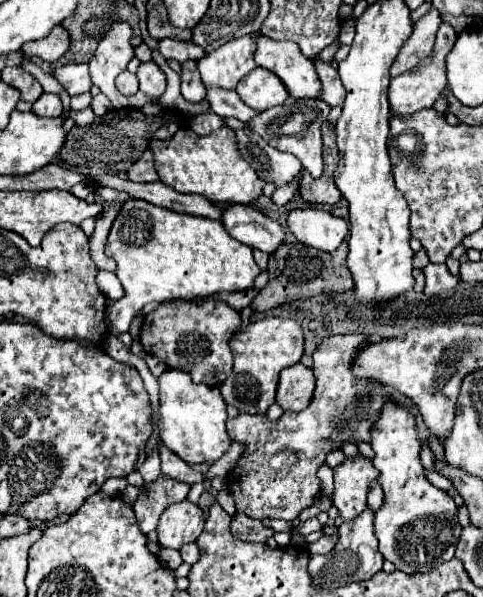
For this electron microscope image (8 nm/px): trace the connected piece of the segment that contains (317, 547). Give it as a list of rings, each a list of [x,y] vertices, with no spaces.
[[[324,535],[322,539],[318,539],[316,543],[310,543],[308,545],[308,553],[310,555],[316,555],[316,553],[328,553],[334,549],[334,545],[338,543],[338,535]]]

